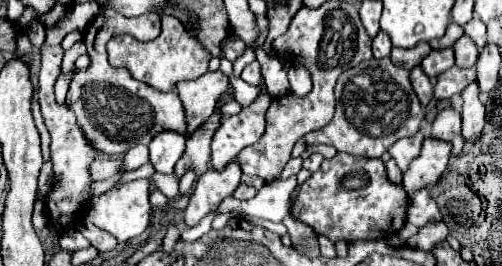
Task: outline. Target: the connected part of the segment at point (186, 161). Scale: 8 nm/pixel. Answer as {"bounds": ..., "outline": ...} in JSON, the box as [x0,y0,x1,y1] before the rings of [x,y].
{"bounds":[174,109,222,177],"outline":[[[216,109],[216,113],[210,117],[210,121],[186,139],[186,153],[182,155],[182,159],[176,165],[176,171],[174,171],[176,177],[182,177],[186,171],[194,171],[196,175],[202,175],[208,171],[210,141],[212,141],[212,135],[216,133],[216,129],[220,127],[220,119],[222,119],[222,113],[220,113],[220,109]]]}

